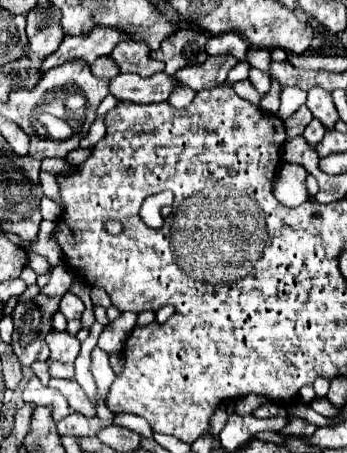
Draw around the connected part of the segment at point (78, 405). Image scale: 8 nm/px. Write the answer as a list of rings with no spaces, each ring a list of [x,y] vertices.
[[[51,379],[49,381],[51,387],[57,387],[65,399],[69,401],[69,405],[73,407],[73,411],[85,415],[85,417],[93,417],[95,415],[95,403],[91,403],[87,399],[87,395],[83,393],[81,385],[77,381],[65,381],[65,379]]]

